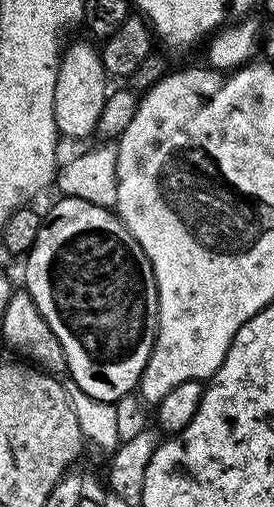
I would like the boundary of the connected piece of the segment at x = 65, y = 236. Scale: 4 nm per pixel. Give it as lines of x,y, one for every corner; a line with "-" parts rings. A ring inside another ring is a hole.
72,196
59,198
59,201
48,212
45,212
43,229
41,234
37,234
37,242
33,242
30,252
25,257
25,263
27,263
23,268
23,280
27,283
24,284
25,291
33,298
37,310
41,310
41,318
45,318
45,322
49,322
49,330
53,330
57,342
61,342
61,350
65,350
67,359
67,372
73,383
82,392
89,394
89,398
100,400
106,404
115,404
122,396
127,396
130,392
134,393
139,387
141,374
149,362
149,354
155,349
155,332
159,328
159,295
149,258
141,250
141,246
133,238
133,234
129,234
129,230
123,225
118,215
112,209
93,206
93,202
85,202
81,198

